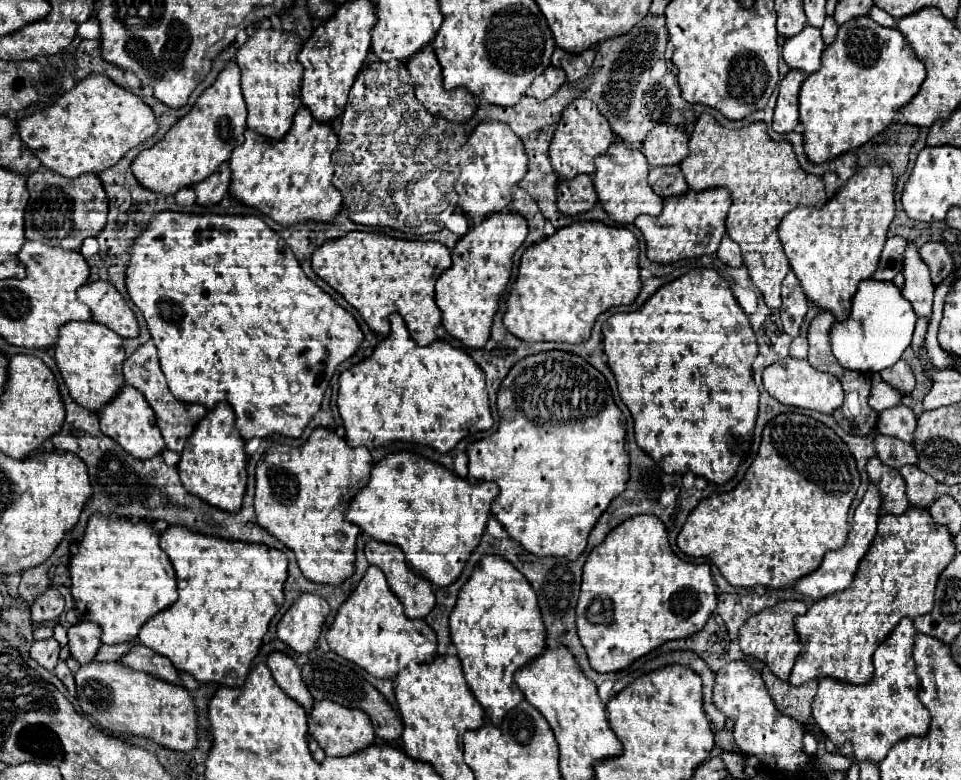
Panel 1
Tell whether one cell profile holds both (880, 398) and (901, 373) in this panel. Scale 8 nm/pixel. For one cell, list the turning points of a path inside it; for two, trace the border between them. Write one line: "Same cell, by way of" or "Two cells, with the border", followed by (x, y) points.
Two cells, with the border (878, 374), (881, 376), (881, 379), (883, 379), (883, 381), (887, 383), (887, 385), (894, 387), (896, 390), (899, 390), (899, 393), (904, 396)

